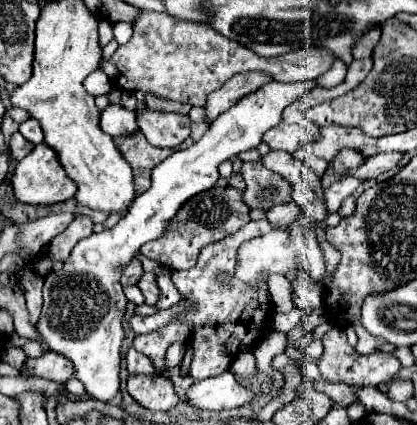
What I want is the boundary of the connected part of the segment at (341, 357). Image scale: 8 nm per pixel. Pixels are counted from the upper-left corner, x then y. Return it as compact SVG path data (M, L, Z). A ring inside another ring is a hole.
M333 326L323 336L323 356L319 360L319 372L329 382L345 382L351 386L377 386L381 382L389 382L397 370L401 368L401 362L393 354L383 352L371 352L371 354L359 354L353 346L347 342L347 334L341 326Z

